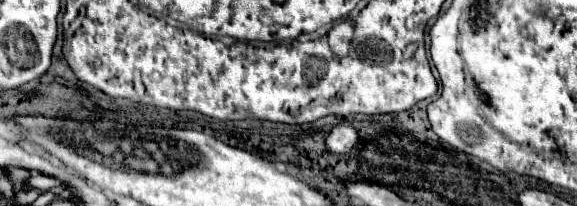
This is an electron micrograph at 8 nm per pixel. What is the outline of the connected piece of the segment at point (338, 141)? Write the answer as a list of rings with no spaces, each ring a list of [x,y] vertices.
[[[336,125],[328,137],[326,137],[326,147],[328,151],[332,153],[338,153],[338,155],[344,155],[344,153],[350,153],[350,149],[356,145],[358,141],[358,133],[354,131],[354,127],[350,125]]]

